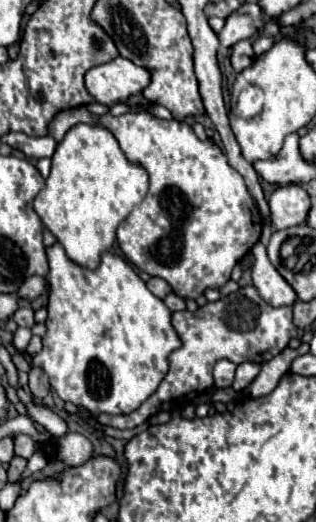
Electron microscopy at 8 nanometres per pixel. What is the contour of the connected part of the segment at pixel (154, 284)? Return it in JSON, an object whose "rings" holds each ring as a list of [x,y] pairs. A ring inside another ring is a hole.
{"rings":[[[151,277],[147,281],[147,287],[153,295],[157,295],[159,299],[165,299],[169,293],[171,293],[171,285],[165,281],[165,279],[159,279],[159,277]]]}

